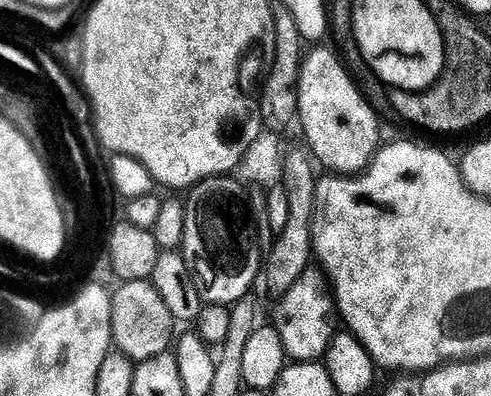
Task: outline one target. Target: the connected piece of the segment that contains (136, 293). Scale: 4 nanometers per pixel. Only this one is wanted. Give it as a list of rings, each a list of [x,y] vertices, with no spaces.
[[[151,281],[120,282],[117,287],[117,290],[111,291],[112,307],[109,318],[109,328],[112,330],[111,345],[116,350],[120,349],[119,353],[123,357],[136,364],[165,353],[174,338],[174,335],[172,336],[174,319],[172,313],[162,304],[162,298],[152,287]]]

